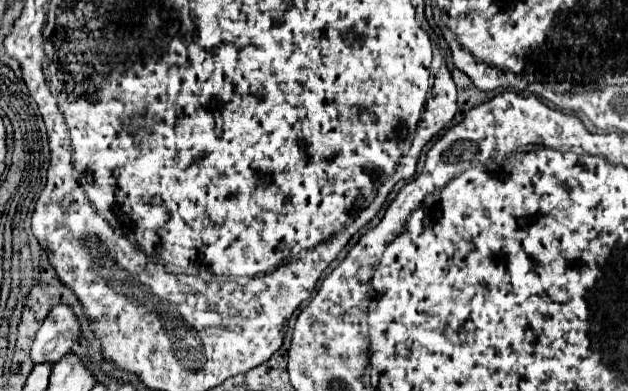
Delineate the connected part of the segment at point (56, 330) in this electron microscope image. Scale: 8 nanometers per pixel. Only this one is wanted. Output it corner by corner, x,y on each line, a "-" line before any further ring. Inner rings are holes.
67,303
55,305
45,317
41,329
31,347
33,363
57,363
65,353
71,351
73,343
81,337
81,323
73,307

